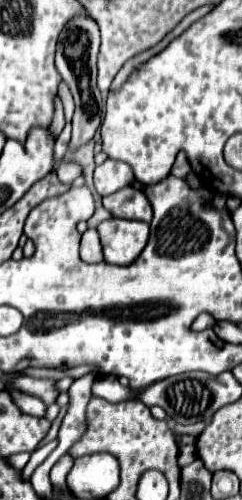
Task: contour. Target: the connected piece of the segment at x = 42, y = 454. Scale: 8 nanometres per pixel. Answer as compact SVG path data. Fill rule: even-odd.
M57 438L49 442L49 444L45 444L45 446L39 446L33 454L31 454L31 460L27 462L27 466L23 468L23 478L31 478L31 474L33 474L33 470L51 454L51 450L54 450L57 446Z

